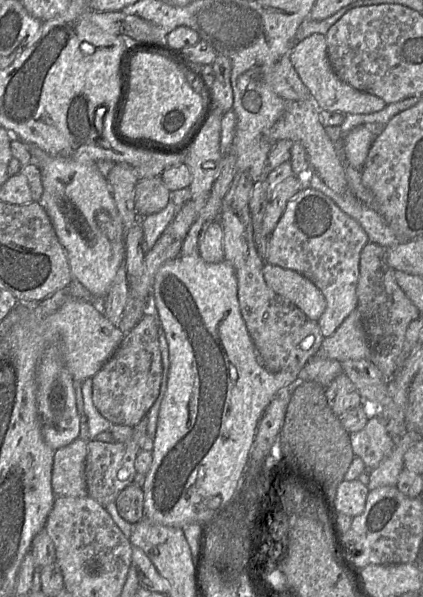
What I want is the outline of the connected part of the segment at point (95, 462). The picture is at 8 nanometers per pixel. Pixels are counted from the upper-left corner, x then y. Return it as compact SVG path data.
M147 416L134 427L133 436L126 442L104 443L95 440L87 441L87 456L85 461L85 478L88 496L105 507L116 502L119 494L134 482L137 473L135 460L142 450L142 444L147 438Z

